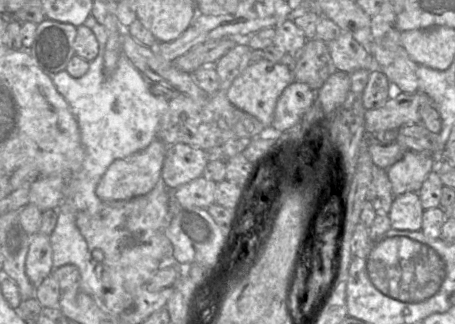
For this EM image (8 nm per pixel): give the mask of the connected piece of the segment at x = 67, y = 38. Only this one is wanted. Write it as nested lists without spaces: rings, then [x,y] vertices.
[[[45,18],[37,24],[28,52],[43,71],[54,75],[64,71],[75,55],[76,34],[74,25]]]

